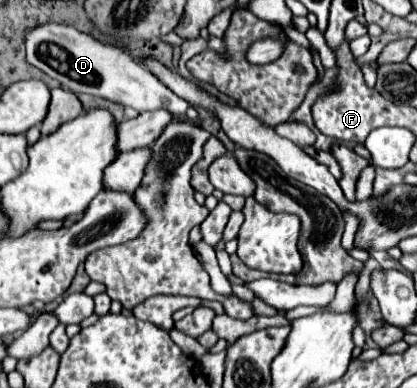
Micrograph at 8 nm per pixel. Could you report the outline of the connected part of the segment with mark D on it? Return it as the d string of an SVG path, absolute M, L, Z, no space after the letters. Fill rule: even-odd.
M46 23L42 27L30 29L30 33L26 33L26 55L28 63L44 71L48 77L56 79L64 89L70 89L72 93L98 95L122 103L124 107L134 107L139 113L170 109L174 117L182 117L188 109L188 101L182 101L182 97L170 93L170 89L166 89L166 85L162 85L162 81L158 81L154 73L150 73L144 65L134 63L128 53L104 45L70 25Z

